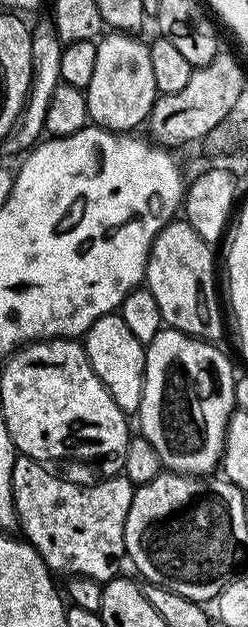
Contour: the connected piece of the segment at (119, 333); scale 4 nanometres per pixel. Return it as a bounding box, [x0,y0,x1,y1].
[85,314,145,414]

